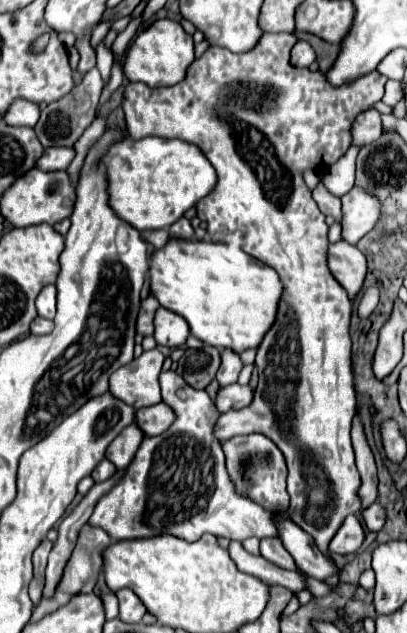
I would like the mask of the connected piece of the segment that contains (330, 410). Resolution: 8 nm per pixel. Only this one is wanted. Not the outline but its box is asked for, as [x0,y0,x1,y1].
[124,34,388,554]

